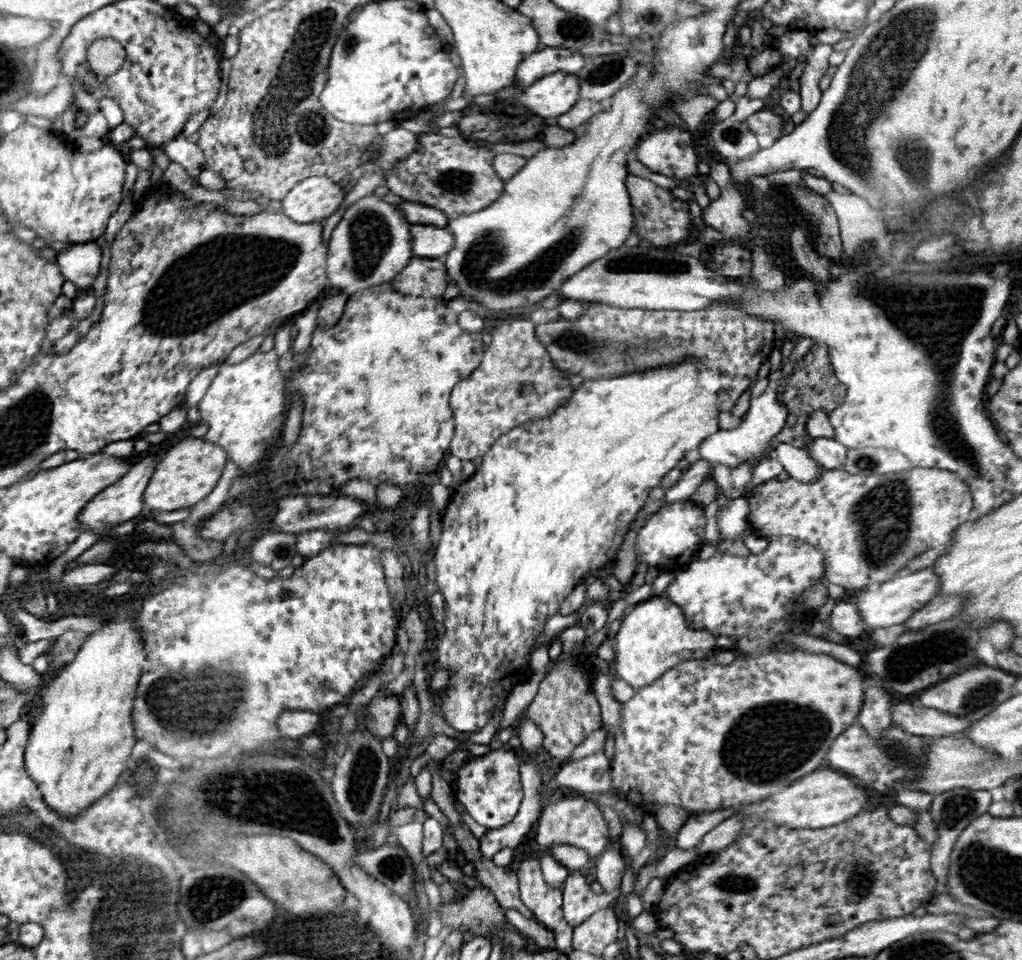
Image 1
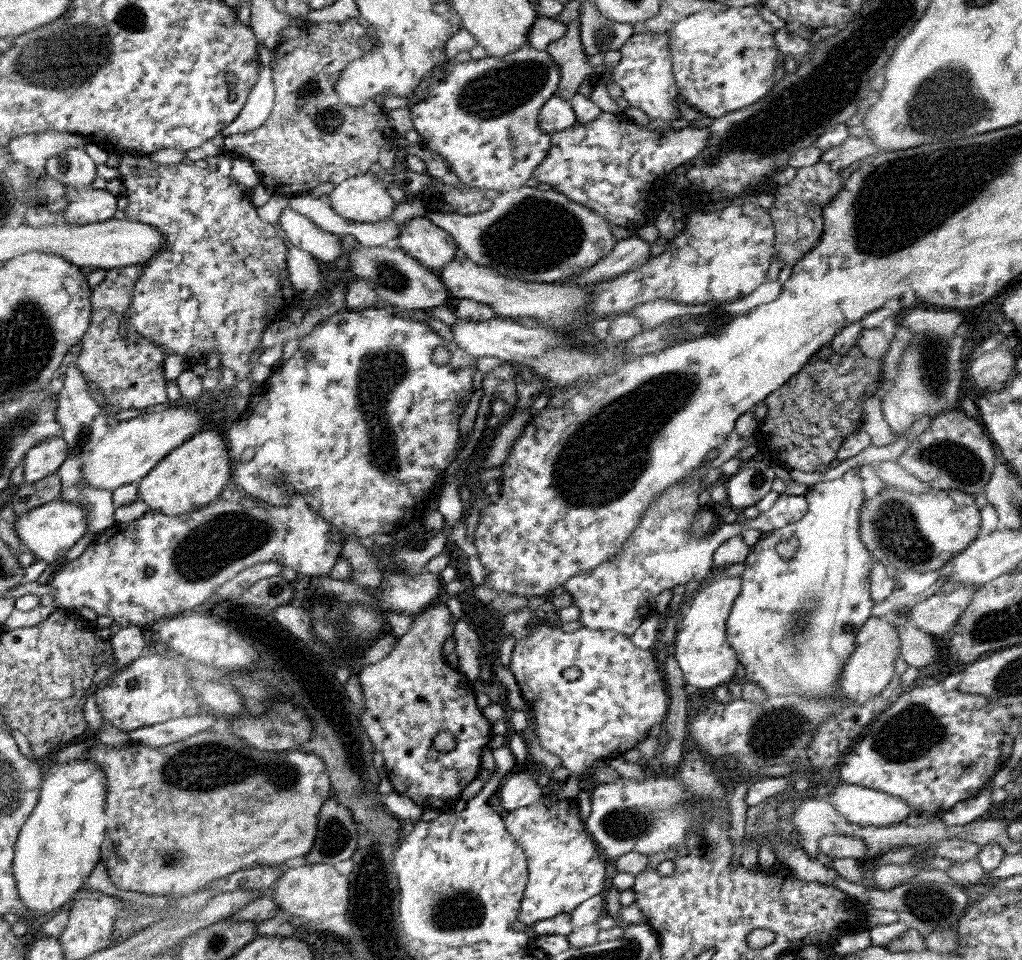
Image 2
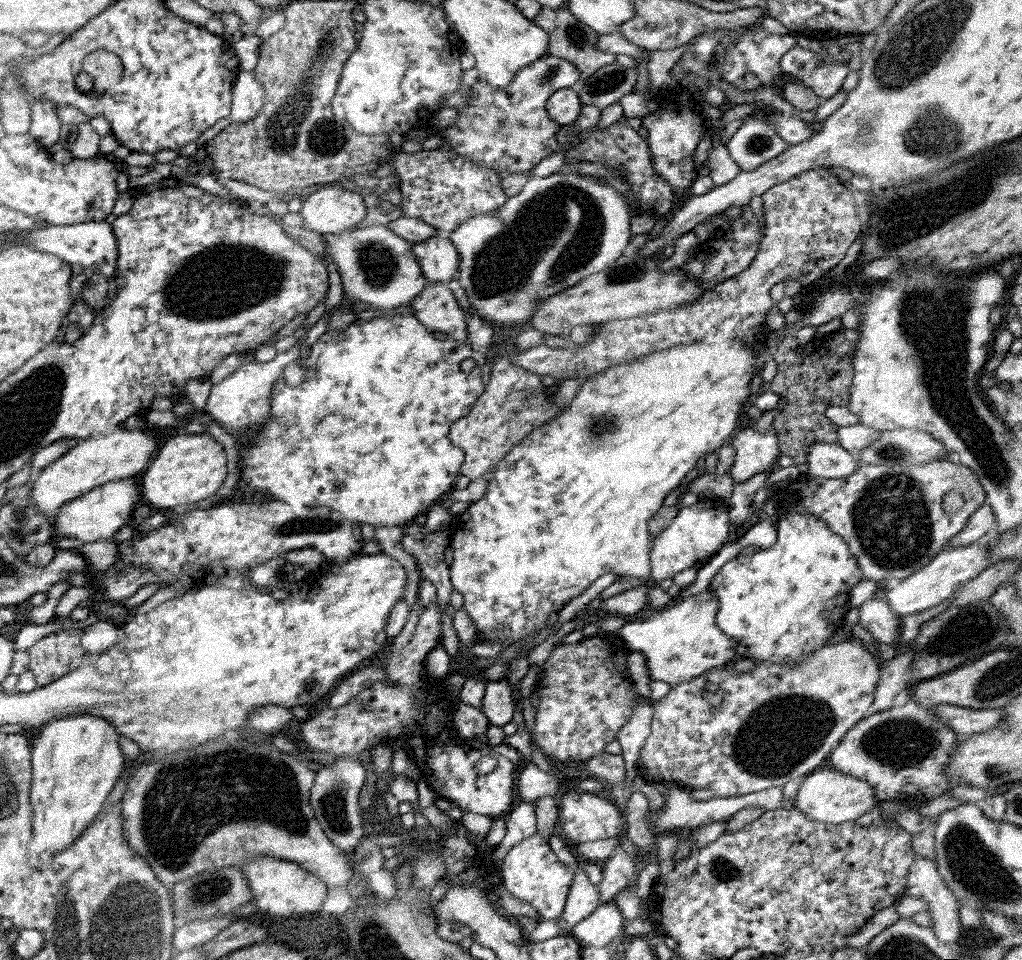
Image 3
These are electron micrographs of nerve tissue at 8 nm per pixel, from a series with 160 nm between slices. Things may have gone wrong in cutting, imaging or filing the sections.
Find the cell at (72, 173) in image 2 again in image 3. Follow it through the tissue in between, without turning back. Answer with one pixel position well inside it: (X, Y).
(80, 140)

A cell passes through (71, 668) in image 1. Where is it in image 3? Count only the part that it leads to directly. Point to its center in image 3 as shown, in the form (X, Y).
(77, 760)

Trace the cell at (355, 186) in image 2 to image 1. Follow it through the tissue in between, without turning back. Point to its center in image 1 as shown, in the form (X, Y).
(317, 198)

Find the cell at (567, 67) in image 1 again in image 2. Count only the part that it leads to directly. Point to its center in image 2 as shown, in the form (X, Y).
(482, 117)

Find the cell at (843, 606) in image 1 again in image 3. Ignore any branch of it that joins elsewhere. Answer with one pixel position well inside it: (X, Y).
(876, 617)

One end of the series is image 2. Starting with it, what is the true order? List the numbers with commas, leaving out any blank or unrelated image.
2, 3, 1

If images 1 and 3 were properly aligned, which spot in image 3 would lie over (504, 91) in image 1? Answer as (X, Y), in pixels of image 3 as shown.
(514, 103)

